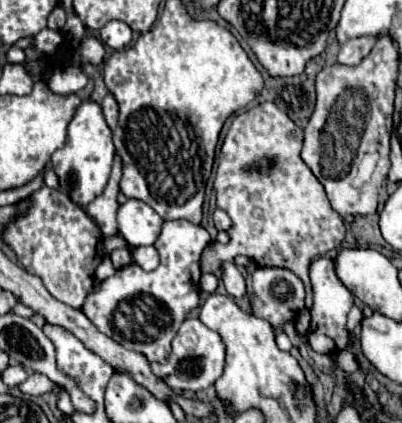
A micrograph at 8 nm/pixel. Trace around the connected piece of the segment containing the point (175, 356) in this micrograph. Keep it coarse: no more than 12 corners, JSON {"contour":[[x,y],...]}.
{"contour":[[189,317],[165,363],[151,369],[175,391],[213,385],[223,341]]}

